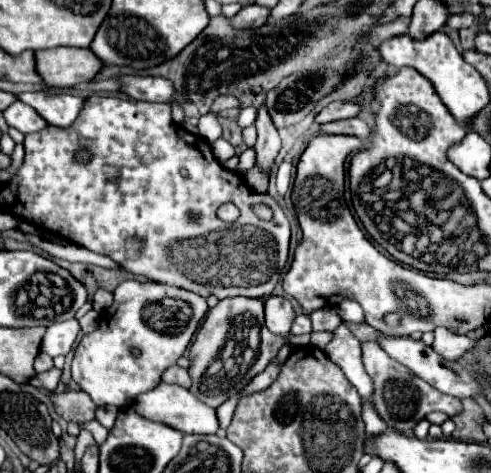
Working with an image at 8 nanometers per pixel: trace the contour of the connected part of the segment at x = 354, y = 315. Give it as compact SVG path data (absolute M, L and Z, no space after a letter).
M344 298L338 306L334 306L334 310L338 312L338 316L344 322L364 322L364 312L362 312L360 304L350 298Z

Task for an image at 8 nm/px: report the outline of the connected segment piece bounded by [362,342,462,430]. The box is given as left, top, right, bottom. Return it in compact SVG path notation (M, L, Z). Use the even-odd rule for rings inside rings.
M362 342L362 360L364 360L364 368L368 376L374 382L374 408L378 416L386 422L386 426L406 430L406 428L414 428L416 422L424 418L428 412L440 410L440 412L446 412L448 416L454 416L462 410L462 404L458 398L446 396L434 390L428 382L424 382L422 378L406 370L406 366L402 366L400 362L394 362L376 342Z

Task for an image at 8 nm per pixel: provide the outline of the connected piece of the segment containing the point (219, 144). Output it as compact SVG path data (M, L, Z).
M218 138L214 144L212 144L212 152L216 156L218 162L226 162L228 158L234 156L234 148L224 140L224 138Z

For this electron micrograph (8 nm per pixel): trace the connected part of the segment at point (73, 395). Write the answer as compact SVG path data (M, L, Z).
M70 390L60 394L52 393L50 400L56 408L56 414L62 416L66 422L84 424L84 422L94 420L96 406L88 398L88 394L82 390Z

